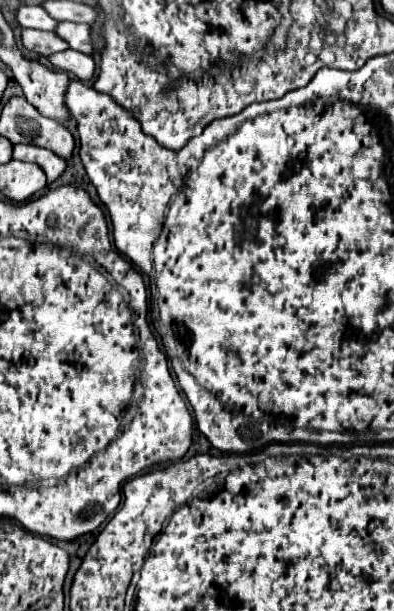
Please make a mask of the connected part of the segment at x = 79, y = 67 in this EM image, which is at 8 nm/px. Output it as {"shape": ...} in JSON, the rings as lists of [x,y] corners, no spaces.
{"shape":[[[65,50],[49,56],[49,62],[63,72],[75,74],[79,80],[91,80],[95,74],[95,60],[77,50]]]}

